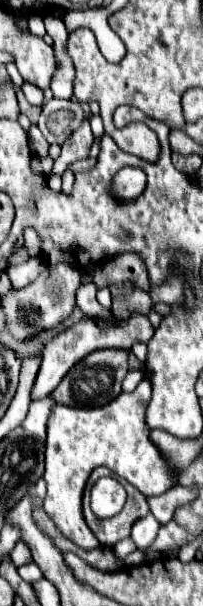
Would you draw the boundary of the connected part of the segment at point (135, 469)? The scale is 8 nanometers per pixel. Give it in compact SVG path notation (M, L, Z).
M143 379L133 393L121 393L111 403L97 409L71 409L57 405L47 423L47 451L45 451L45 481L47 497L43 509L55 521L59 531L81 549L95 549L99 541L87 527L81 511L81 497L85 483L95 467L107 467L143 495L163 495L179 485L179 473L159 453L149 439L145 421L147 403L151 401L151 383Z

